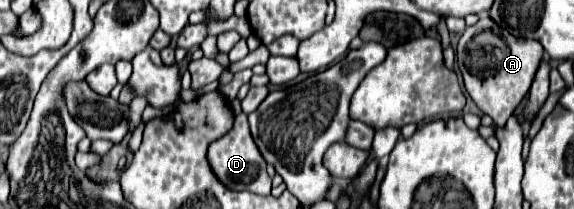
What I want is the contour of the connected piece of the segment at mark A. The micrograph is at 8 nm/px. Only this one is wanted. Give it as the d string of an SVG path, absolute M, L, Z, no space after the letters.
M482 16L474 26L466 28L460 36L456 48L456 62L464 78L464 88L476 106L488 114L498 128L514 114L516 106L524 100L534 80L534 74L542 62L544 48L536 40L522 40L508 34L492 22L492 18Z

